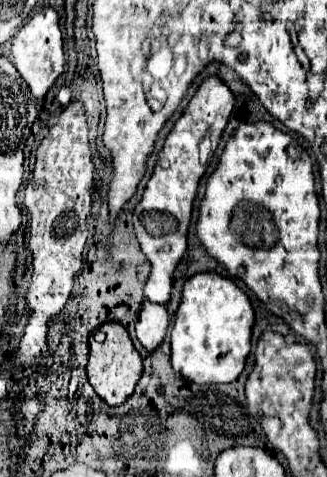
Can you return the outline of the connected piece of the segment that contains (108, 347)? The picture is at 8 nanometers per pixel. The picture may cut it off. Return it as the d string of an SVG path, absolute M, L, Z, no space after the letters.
M112 321L110 323L104 323L100 327L100 331L106 333L106 341L102 341L102 343L98 343L90 335L90 359L88 359L88 365L86 365L88 381L94 387L94 391L108 405L120 405L120 403L124 403L126 397L132 395L136 383L142 377L142 357L134 349L128 331L120 323L112 323Z

